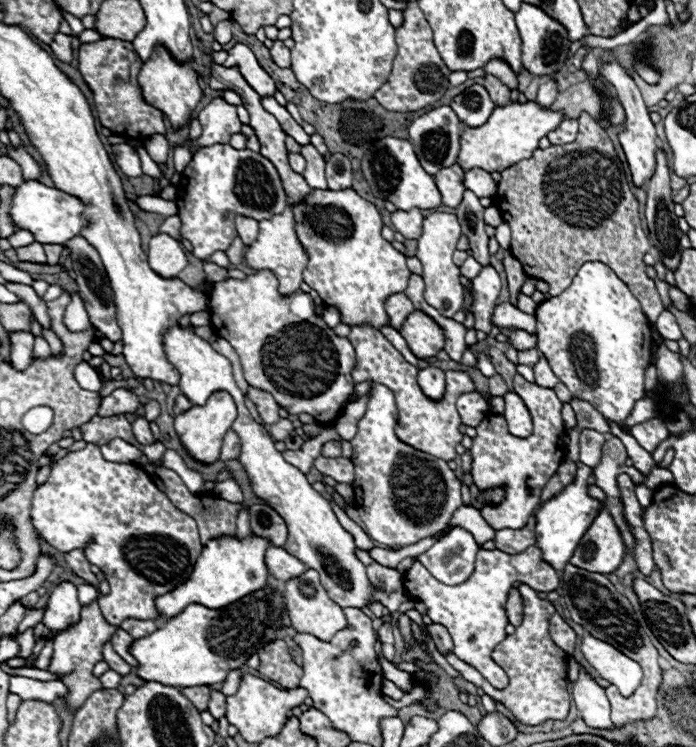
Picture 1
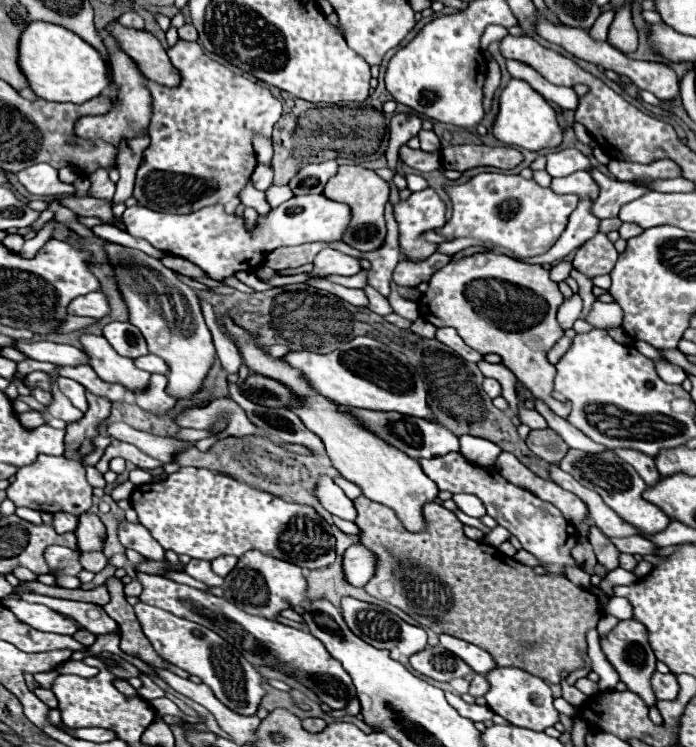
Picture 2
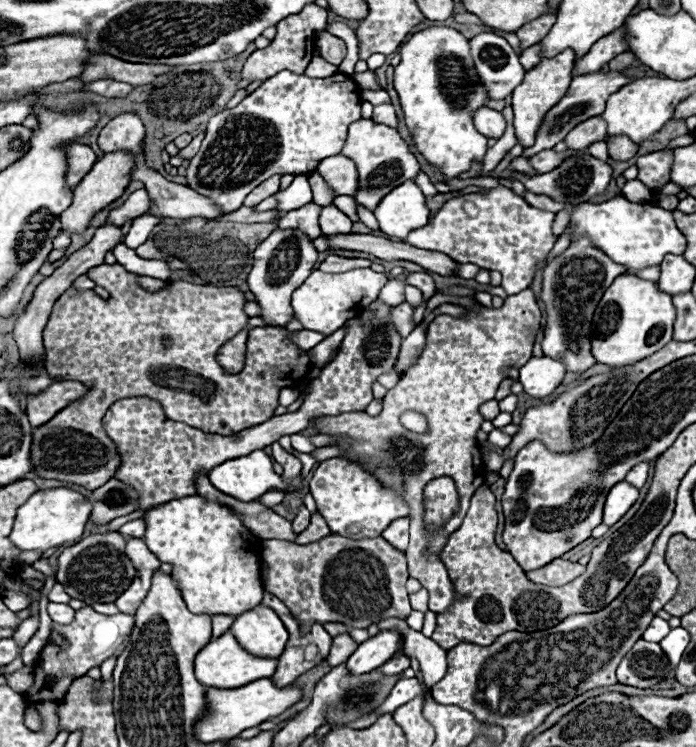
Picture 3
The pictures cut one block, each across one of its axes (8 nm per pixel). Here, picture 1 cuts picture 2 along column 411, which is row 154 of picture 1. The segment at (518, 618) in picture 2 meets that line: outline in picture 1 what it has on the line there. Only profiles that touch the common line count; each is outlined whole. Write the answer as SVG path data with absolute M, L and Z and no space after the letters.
M580 114L580 130L574 142L564 146L550 146L544 150L536 148L530 158L524 158L516 166L504 170L494 200L498 202L496 206L502 214L502 220L508 222L512 230L510 252L524 266L530 266L524 268L528 276L544 280L550 286L548 292L552 296L558 296L572 282L572 276L584 262L598 260L610 266L616 276L632 290L650 322L656 322L656 318L664 312L654 282L646 276L646 264L642 262L642 256L650 250L650 240L640 226L638 200L630 192L628 174L618 160L612 140L590 114Z

